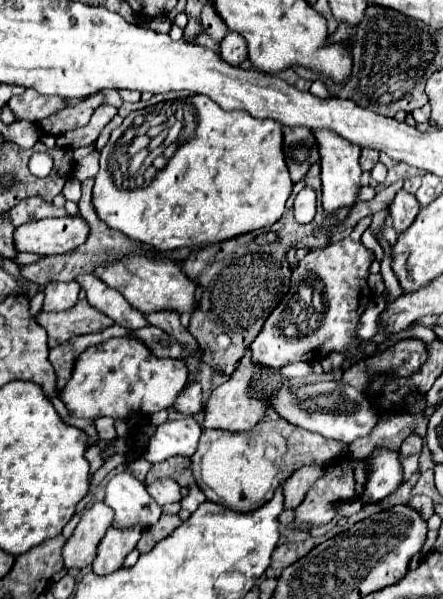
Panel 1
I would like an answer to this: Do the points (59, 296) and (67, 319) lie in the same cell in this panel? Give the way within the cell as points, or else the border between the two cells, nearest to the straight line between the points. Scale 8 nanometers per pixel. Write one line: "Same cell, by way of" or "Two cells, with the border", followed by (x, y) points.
Two cells, with the border (43, 311), (59, 312), (62, 310), (69, 310), (79, 300)

